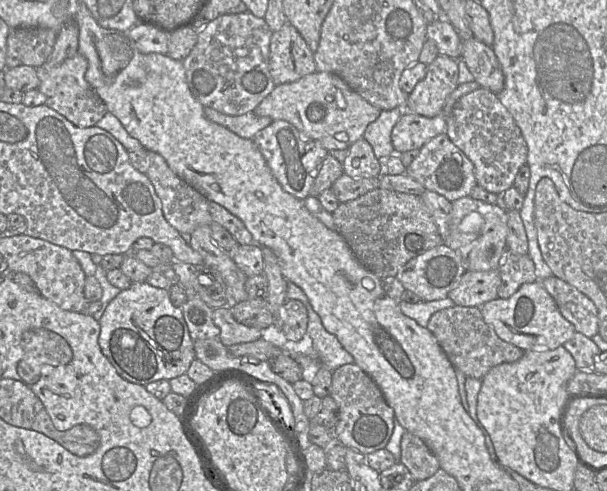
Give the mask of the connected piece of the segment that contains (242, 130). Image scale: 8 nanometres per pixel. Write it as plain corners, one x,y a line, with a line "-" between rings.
204,107
204,115
209,121
227,128
241,138
250,140
273,122
271,118
257,116
254,112
241,116
229,116
209,107

